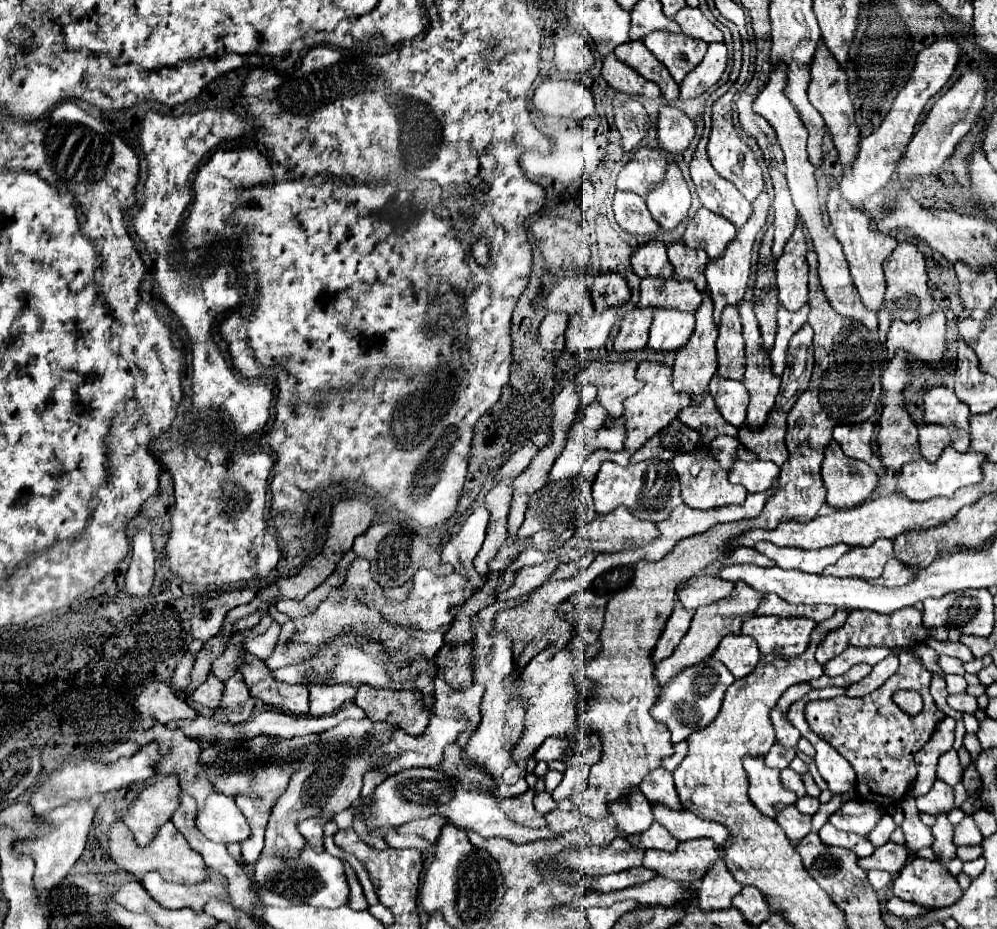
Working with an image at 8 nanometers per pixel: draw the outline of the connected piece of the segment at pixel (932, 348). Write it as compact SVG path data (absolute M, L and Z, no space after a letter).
M934 311L932 315L926 315L922 321L894 321L886 341L888 353L892 357L896 349L904 349L910 357L936 365L944 359L946 329L946 315L942 311Z

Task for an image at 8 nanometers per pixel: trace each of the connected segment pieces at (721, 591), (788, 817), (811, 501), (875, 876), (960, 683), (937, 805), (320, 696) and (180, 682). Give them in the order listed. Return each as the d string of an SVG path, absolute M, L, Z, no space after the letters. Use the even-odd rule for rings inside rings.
M692 577L678 589L678 599L686 609L698 609L724 599L732 589L734 583L726 583L718 577Z
M796 805L792 807L784 807L784 811L780 811L780 815L776 815L776 823L784 829L786 837L796 843L800 839L804 839L804 835L808 835L812 831L812 817L810 815L802 815Z
M812 251L808 253L808 265L808 323L814 329L814 373L810 379L810 387L802 393L802 397L788 413L786 447L790 451L790 461L784 465L784 473L778 479L776 495L772 495L764 505L764 529L774 529L780 521L788 519L808 521L818 517L820 507L826 503L826 489L820 475L822 451L824 445L832 439L832 429L840 421L844 421L844 417L836 415L850 415L852 423L868 421L876 415L876 401L880 401L880 357L876 345L876 331L868 331L862 323L836 315L828 299L824 299L824 291L820 291L818 261L816 253Z
M868 871L866 873L866 877L868 877L868 883L870 883L870 887L878 893L878 891L882 891L888 883L890 883L890 879L892 879L892 875L890 873L886 873L886 871Z
M946 675L948 683L948 693L964 693L966 691L966 681L962 675Z
M938 779L934 783L934 787L930 789L930 793L924 795L924 797L918 797L916 803L918 803L918 809L922 809L922 811L946 815L956 807L954 805L954 789Z
M310 685L310 715L328 715L354 699L356 685Z
M184 655L184 659L180 661L180 665L176 667L174 671L174 677L172 677L172 685L178 687L178 689L184 689L188 687L190 683L190 673L192 673L192 667L194 667L194 661L196 661L196 655Z

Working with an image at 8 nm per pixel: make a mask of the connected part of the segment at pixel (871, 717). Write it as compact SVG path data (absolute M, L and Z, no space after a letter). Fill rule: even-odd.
M900 653L900 667L898 671L892 675L892 679L888 679L880 691L874 691L872 695L866 697L832 697L826 701L810 701L806 707L806 721L810 725L810 729L822 737L824 741L828 741L850 765L852 769L858 773L856 775L856 795L862 801L870 801L876 803L880 807L894 807L900 803L900 799L904 799L904 795L908 795L908 787L912 787L914 779L916 779L916 767L914 767L914 753L920 751L928 739L932 737L936 725L944 719L944 713L934 705L928 687L930 687L930 679L932 673L924 669L924 665L918 661L918 657L910 655L910 653ZM898 689L914 689L920 691L922 699L924 699L924 709L918 715L906 715L904 711L900 711L900 707L892 701L892 693Z

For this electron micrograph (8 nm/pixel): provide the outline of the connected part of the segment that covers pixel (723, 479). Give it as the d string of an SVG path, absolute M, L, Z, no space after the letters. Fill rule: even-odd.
M700 439L700 447L696 451L676 455L672 465L680 477L682 499L686 505L690 505L694 509L714 509L714 507L722 507L722 505L730 505L730 503L740 505L746 499L748 491L742 485L732 485L728 481L728 471L722 471L718 467L718 463L708 455L708 445L704 439Z

